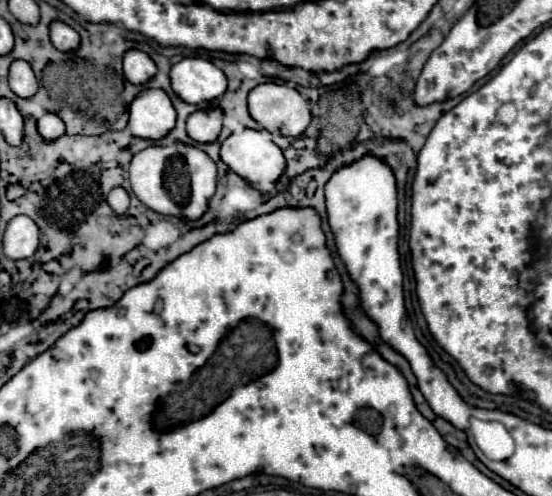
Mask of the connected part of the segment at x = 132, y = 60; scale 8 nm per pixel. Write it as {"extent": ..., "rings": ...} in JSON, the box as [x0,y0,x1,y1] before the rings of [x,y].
{"extent":[123,49,157,83],"rings":[[[129,49],[123,55],[123,73],[131,83],[147,83],[157,71],[153,59],[139,49]]]}

